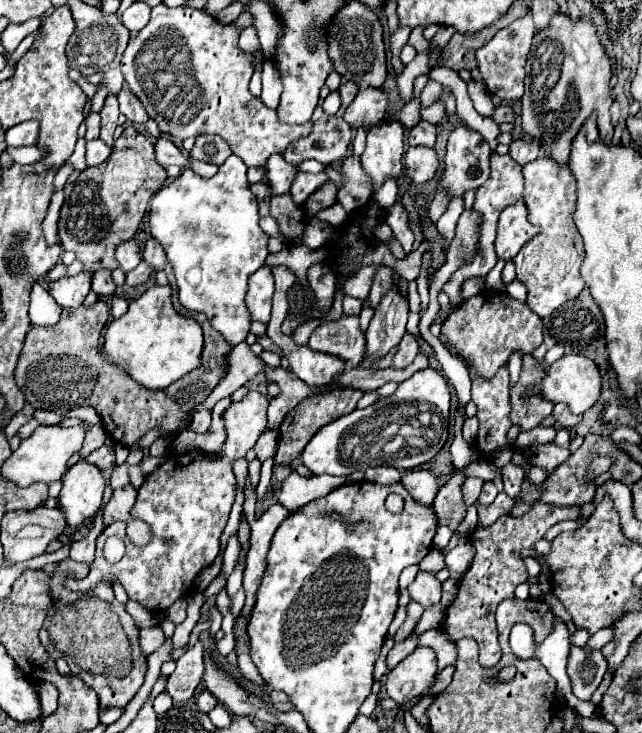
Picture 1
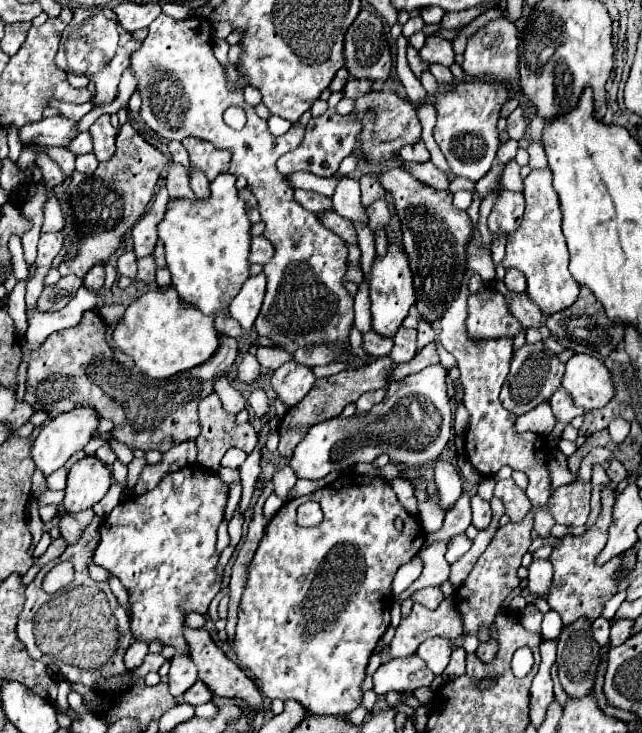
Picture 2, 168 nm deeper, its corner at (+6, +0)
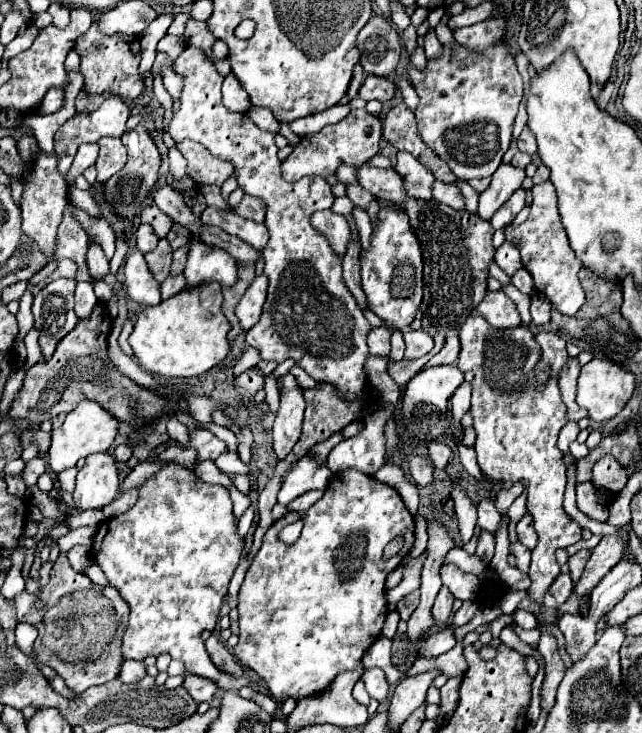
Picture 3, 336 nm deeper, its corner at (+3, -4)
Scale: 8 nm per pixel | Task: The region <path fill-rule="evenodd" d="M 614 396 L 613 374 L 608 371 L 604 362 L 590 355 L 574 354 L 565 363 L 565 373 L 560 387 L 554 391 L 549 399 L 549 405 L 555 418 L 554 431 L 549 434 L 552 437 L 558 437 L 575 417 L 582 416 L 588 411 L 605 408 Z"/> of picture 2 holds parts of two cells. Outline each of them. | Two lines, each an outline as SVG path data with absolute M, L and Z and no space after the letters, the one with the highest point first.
M574 354L566 361L561 384L574 404L587 412L605 408L615 396L613 374L603 361L586 354Z
M560 387L554 391L549 399L549 405L555 418L554 431L549 433L552 437L558 437L564 432L565 427L579 415L584 415L587 411L574 404L572 397L568 394L565 387Z

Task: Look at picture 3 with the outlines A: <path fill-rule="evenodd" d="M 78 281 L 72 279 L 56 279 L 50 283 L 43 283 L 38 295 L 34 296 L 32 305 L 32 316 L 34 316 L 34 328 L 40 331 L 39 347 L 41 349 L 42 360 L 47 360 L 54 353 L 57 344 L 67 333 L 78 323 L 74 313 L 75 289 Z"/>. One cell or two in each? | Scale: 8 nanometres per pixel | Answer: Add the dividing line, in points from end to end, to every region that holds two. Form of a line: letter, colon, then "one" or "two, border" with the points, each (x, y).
A: one

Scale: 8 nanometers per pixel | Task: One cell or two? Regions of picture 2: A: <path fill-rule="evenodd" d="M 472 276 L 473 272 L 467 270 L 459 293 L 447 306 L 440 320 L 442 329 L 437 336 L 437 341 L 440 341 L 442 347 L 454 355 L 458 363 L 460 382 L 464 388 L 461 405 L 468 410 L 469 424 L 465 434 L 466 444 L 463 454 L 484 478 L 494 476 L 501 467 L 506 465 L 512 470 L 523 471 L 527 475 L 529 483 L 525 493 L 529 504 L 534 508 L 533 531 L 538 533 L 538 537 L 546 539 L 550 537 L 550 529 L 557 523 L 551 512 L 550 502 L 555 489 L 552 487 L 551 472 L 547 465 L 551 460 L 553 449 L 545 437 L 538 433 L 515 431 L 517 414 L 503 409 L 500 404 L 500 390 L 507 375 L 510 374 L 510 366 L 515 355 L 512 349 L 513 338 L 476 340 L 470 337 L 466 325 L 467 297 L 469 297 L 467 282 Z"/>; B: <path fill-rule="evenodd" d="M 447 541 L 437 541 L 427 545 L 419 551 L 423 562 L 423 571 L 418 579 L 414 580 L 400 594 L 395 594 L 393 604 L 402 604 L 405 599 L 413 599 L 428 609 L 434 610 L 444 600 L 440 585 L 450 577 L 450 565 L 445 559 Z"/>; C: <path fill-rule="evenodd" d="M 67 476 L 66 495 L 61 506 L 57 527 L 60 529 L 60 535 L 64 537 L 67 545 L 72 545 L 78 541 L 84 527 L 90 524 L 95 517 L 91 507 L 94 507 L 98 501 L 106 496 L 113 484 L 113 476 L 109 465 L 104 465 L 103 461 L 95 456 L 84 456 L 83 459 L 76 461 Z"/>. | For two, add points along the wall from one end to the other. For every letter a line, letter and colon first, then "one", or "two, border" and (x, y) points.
A: one
B: two, border (439, 586), (428, 585), (420, 588), (411, 598)
C: two, border (90, 509), (79, 510), (75, 513), (61, 511)

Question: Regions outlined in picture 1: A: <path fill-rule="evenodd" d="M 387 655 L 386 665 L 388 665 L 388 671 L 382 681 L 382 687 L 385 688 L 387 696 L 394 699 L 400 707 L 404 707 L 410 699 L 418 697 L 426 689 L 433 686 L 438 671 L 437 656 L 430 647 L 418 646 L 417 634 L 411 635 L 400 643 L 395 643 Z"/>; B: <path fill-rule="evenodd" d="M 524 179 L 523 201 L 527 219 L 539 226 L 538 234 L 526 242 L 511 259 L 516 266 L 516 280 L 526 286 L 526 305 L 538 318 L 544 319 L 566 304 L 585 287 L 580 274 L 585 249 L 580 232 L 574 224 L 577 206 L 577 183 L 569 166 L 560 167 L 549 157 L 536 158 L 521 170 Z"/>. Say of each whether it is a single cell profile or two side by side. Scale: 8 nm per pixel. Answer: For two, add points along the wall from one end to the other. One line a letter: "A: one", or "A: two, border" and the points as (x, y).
A: two, border (417, 645), (412, 652), (388, 670)
B: one

